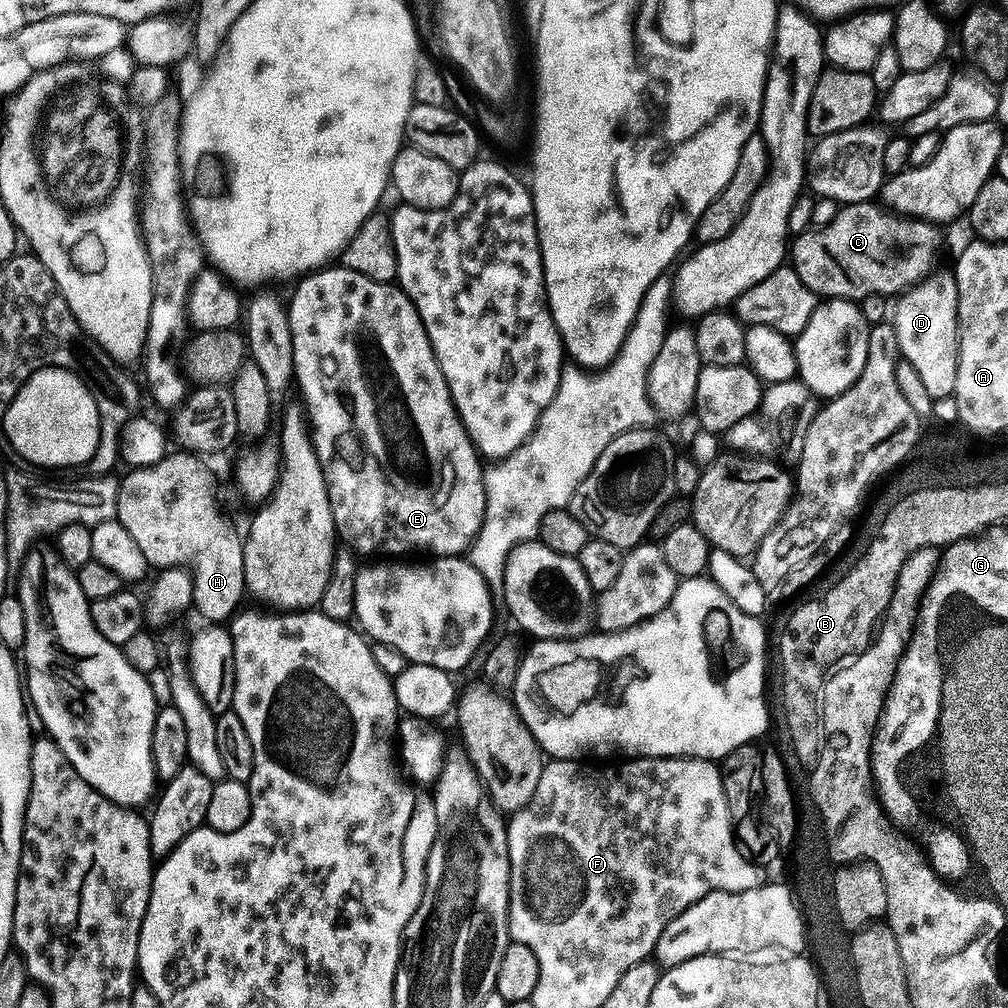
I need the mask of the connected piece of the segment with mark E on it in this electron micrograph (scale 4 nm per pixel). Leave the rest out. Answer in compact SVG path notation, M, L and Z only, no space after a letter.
M324 266L313 270L299 281L300 285L292 292L292 301L287 301L290 334L294 346L294 378L300 382L304 394L306 420L310 425L312 444L324 471L324 481L328 487L328 497L332 507L332 522L337 533L344 532L343 539L351 544L357 553L389 552L389 557L400 558L403 552L432 552L437 557L455 556L463 553L476 539L484 521L486 494L484 493L484 473L481 457L472 439L464 433L460 417L450 398L446 378L436 361L434 350L428 341L426 330L420 321L418 310L410 298L395 283L374 282L362 274L343 266Z

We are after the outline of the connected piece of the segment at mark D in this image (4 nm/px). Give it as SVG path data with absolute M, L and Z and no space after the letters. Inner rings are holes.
M933 274L915 288L903 293L896 302L894 327L901 357L908 360L914 370L918 370L918 375L933 400L953 395L960 353L958 286L955 275Z

